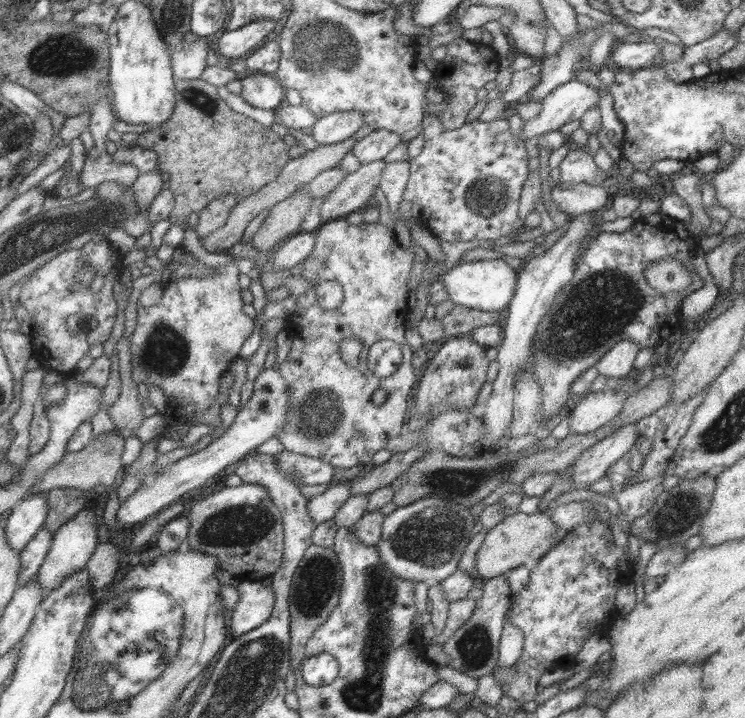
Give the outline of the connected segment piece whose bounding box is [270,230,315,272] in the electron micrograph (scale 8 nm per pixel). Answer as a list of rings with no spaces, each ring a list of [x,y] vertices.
[[[300,230],[275,249],[270,271],[290,269],[293,265],[302,263],[313,250],[313,245],[315,245],[315,231]]]

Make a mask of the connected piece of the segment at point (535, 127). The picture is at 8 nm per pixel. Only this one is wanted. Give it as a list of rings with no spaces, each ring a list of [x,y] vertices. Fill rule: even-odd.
[[[569,80],[557,86],[540,104],[536,118],[521,126],[519,139],[532,139],[548,131],[558,130],[564,124],[580,120],[591,107],[597,106],[599,92],[583,82]]]

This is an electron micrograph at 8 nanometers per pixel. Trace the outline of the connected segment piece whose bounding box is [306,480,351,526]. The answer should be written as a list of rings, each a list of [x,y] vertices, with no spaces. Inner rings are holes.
[[[351,480],[333,481],[321,494],[307,498],[307,512],[313,525],[333,518],[351,494]]]

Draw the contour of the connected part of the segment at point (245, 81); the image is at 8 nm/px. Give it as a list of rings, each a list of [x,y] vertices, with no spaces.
[[[251,72],[240,79],[242,90],[241,98],[254,108],[275,110],[284,99],[284,89],[276,79],[263,73]]]

